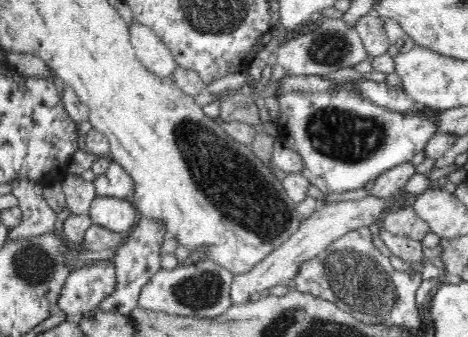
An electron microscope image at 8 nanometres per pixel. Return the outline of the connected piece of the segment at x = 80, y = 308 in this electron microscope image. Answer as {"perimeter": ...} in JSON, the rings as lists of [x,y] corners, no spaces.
{"perimeter":[[[95,261],[72,270],[65,280],[57,306],[65,314],[87,314],[115,292],[114,261]]]}

